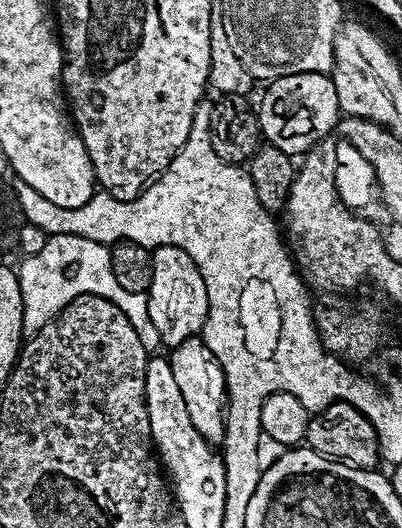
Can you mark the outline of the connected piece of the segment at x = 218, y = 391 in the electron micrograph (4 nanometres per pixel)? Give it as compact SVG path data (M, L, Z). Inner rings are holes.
M194 337L183 341L178 347L172 348L168 360L175 385L179 385L179 393L183 393L183 405L187 405L187 417L191 417L191 425L195 425L195 429L199 429L201 436L211 445L224 444L227 406L225 374L211 349L207 349L204 338Z

